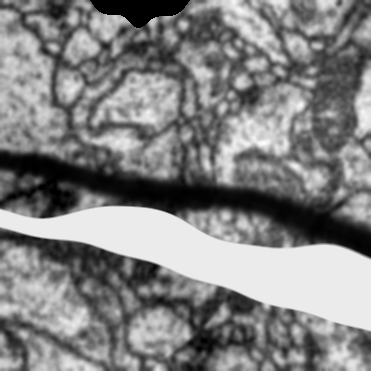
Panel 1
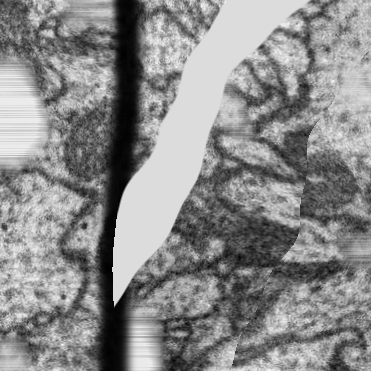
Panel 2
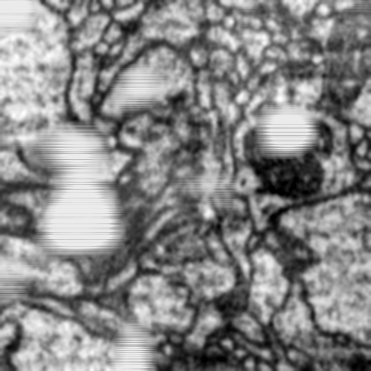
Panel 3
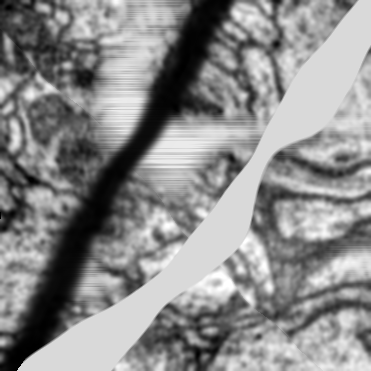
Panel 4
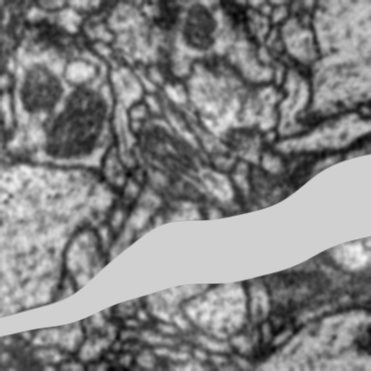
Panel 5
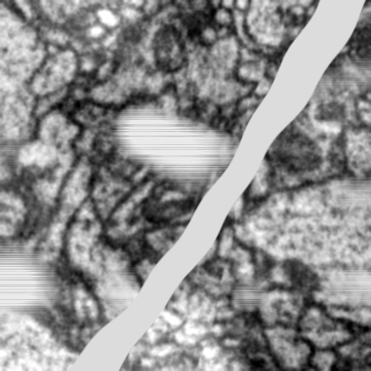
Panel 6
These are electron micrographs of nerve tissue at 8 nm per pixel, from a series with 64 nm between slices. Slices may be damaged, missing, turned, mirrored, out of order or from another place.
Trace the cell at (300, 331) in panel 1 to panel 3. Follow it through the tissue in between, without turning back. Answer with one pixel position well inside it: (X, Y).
(299, 359)

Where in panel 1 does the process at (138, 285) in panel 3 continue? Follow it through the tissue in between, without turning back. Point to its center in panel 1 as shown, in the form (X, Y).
(157, 332)

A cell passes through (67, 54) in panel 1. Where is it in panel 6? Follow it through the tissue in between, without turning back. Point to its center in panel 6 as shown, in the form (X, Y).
(59, 71)

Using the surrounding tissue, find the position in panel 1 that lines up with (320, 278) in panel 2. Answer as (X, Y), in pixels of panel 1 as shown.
(45, 257)

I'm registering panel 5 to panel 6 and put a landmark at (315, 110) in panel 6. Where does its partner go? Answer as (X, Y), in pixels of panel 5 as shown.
(61, 83)

